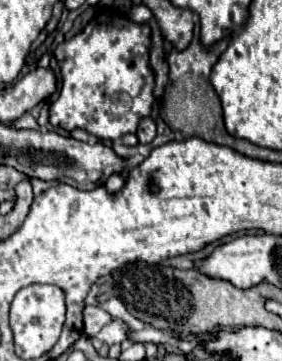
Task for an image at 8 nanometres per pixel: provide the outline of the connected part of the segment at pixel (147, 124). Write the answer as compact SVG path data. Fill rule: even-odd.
M145 117L137 127L137 139L139 143L151 143L155 139L155 121L151 117Z

